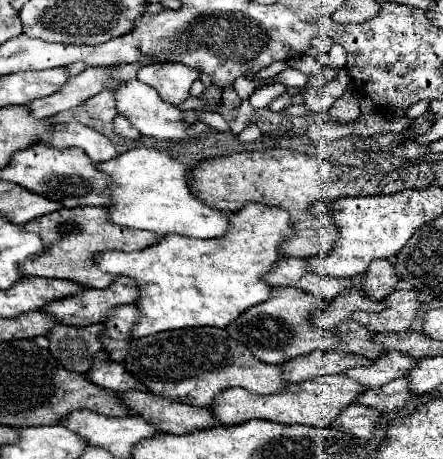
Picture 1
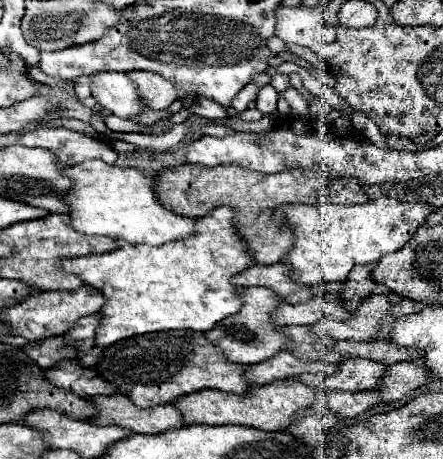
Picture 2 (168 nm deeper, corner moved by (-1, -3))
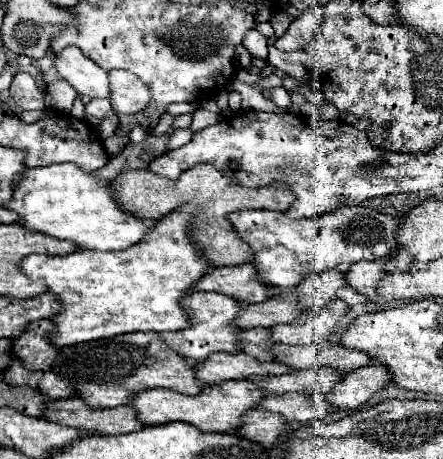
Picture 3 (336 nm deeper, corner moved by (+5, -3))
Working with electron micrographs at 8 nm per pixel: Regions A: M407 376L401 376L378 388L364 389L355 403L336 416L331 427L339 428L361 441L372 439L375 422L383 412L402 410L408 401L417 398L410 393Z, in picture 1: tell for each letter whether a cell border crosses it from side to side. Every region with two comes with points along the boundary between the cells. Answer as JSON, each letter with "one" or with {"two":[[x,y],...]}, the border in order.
{"A":{"two":[[355,403],[361,403],[382,412]]}}

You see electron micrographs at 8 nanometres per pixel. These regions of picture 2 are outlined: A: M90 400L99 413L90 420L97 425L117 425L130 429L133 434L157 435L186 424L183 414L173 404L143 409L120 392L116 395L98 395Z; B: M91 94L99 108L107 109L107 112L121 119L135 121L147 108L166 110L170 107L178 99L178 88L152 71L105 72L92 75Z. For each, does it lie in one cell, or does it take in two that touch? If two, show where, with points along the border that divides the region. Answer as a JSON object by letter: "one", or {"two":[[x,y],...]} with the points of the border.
{"A":"one","B":{"two":[[128,72],[129,78],[138,89],[139,97],[148,107]]}}

